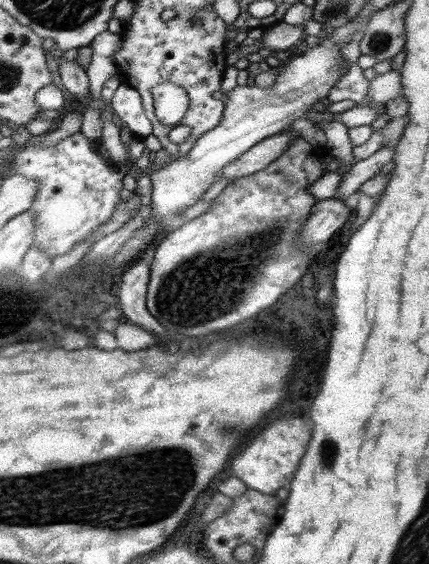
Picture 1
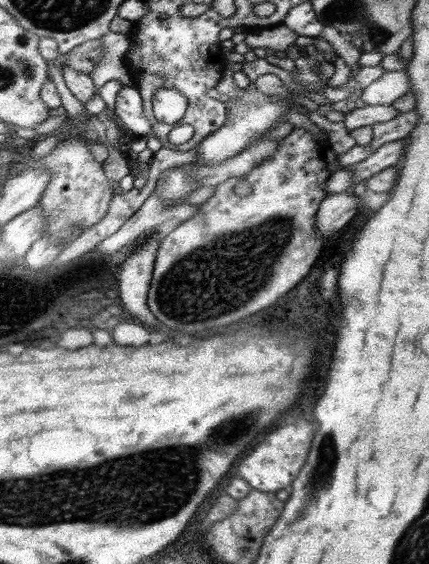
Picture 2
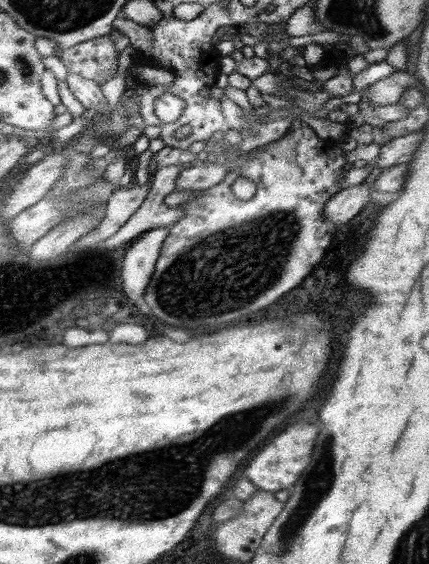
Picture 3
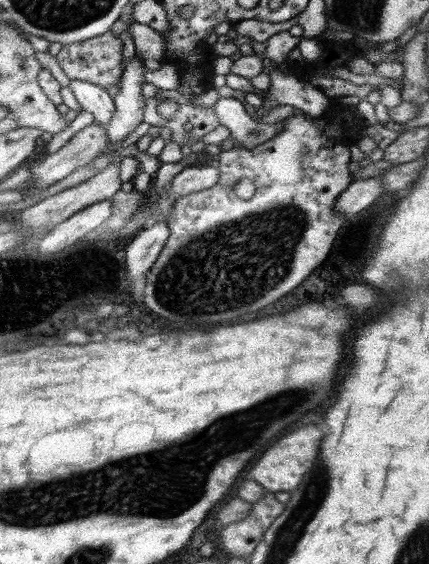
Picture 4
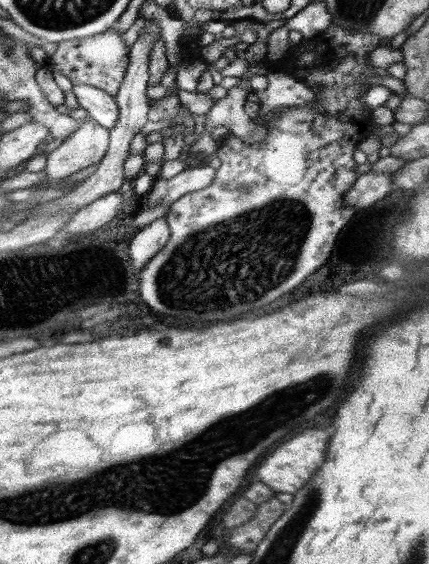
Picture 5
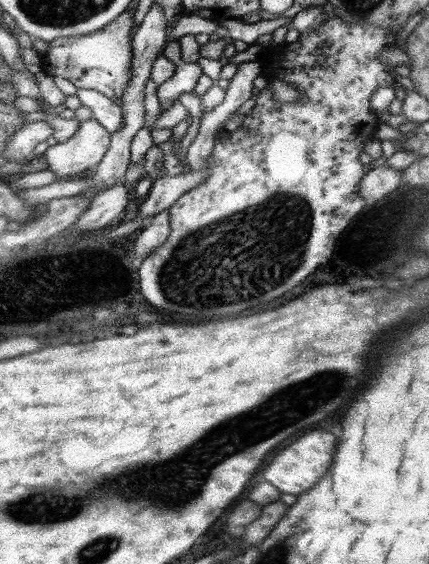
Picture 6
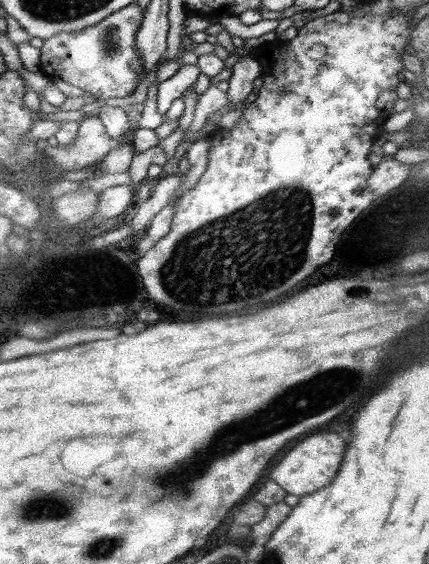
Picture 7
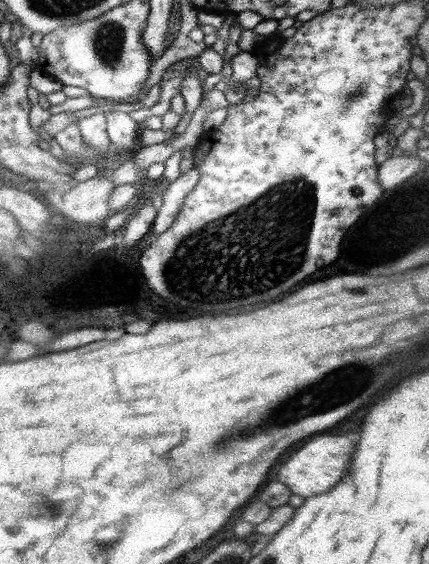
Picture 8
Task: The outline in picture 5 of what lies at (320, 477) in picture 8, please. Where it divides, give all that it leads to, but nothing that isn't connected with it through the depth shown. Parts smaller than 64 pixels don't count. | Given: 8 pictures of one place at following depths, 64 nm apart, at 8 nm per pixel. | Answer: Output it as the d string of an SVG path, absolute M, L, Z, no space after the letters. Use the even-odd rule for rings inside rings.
M306 428L286 442L282 442L272 454L268 454L266 459L256 468L259 482L262 482L274 492L286 492L294 494L302 485L306 484L311 478L311 474L318 471L318 466L324 462L324 450L326 450L328 434L320 428Z

